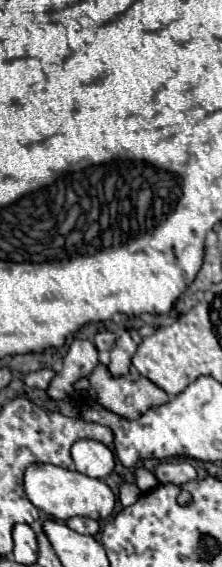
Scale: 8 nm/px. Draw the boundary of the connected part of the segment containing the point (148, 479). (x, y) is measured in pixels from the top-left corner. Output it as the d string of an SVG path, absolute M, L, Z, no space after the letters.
M142 468L142 470L138 470L138 472L136 472L136 484L138 484L138 488L140 488L142 492L146 492L146 490L150 490L150 488L158 486L156 476L154 476L152 472L148 472L146 468Z

